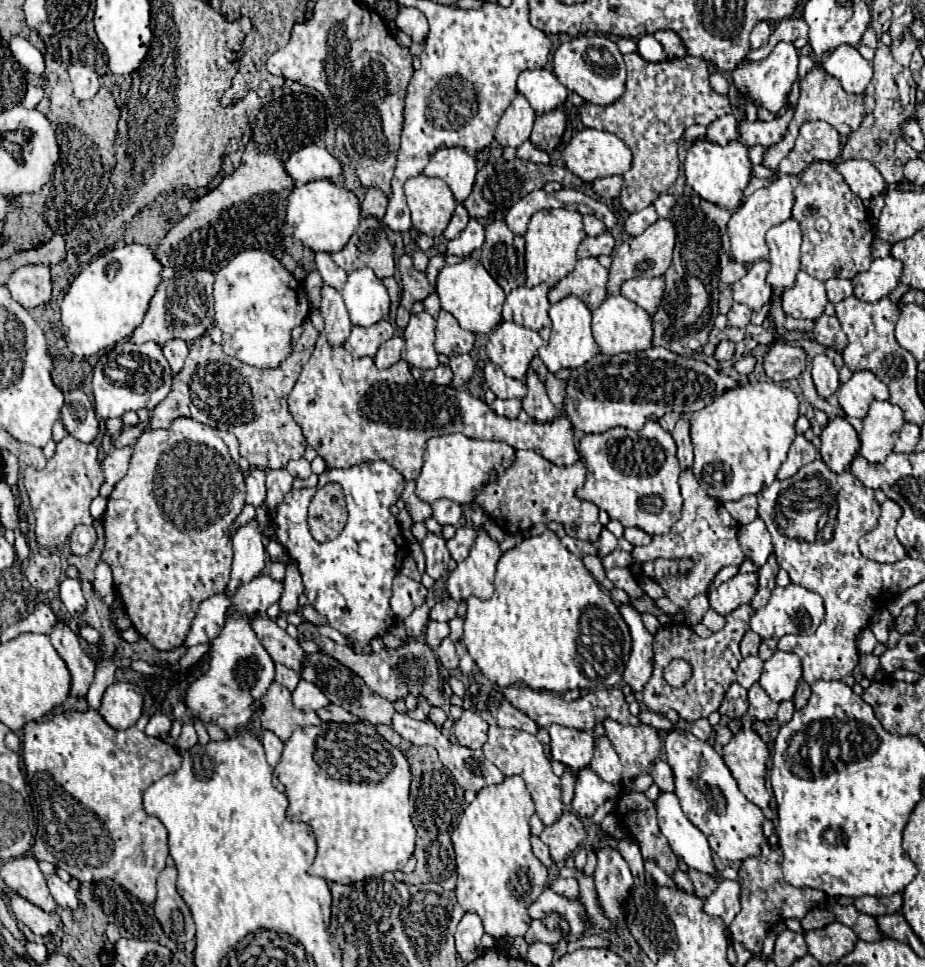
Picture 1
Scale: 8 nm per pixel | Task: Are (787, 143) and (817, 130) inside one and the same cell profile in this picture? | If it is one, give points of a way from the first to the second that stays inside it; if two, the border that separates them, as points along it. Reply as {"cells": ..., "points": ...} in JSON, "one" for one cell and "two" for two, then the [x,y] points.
{"cells":"two","points":[[777,172],[782,159],[794,148],[794,143],[803,124],[810,121],[825,121],[832,125],[841,135]]}

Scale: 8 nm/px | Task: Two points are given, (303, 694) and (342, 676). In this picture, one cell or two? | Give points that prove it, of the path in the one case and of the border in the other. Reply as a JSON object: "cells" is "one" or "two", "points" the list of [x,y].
{"cells":"two","points":[[301,680],[310,681],[310,683],[314,683],[314,685],[317,685],[326,694],[326,697],[328,697],[329,702]]}

